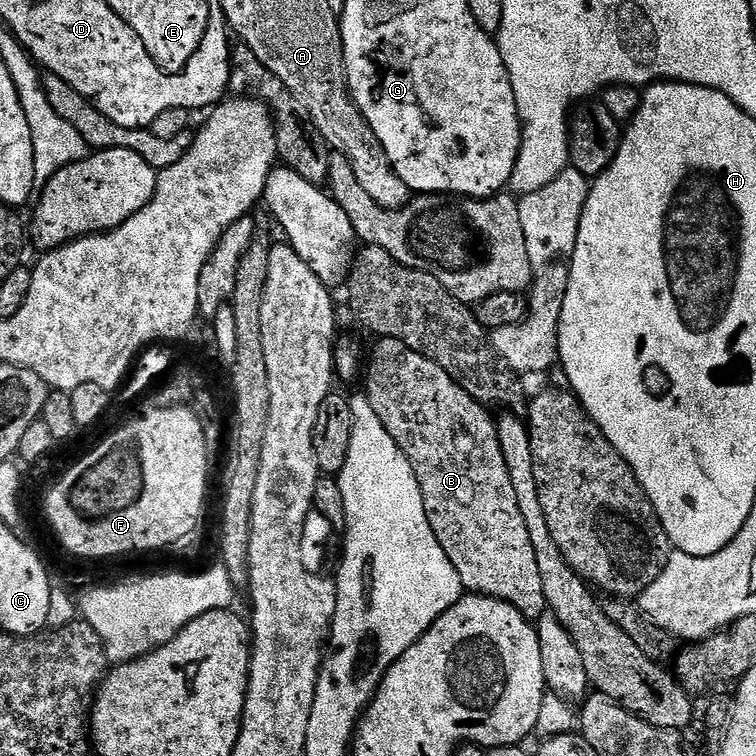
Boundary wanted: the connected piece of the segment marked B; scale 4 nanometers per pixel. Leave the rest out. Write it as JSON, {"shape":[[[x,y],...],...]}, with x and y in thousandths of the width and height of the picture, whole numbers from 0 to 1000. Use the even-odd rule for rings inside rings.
{"shape":[[[521,447],[499,448],[492,472],[485,472],[487,504],[480,517],[487,525],[495,548],[505,553],[505,563],[526,585],[532,601],[542,611],[558,648],[563,669],[563,685],[574,712],[590,728],[590,738],[606,754],[606,765],[620,784],[652,788],[677,799],[693,816],[705,823],[726,808],[722,786],[717,780],[717,759],[712,759],[712,743],[706,738],[706,722],[701,722],[701,706],[696,701],[696,685],[685,675],[685,657],[675,638],[675,622],[669,622],[669,606],[664,606],[664,590],[659,585],[656,556],[644,538],[635,534],[595,500],[569,474],[542,463],[536,454]]]}

